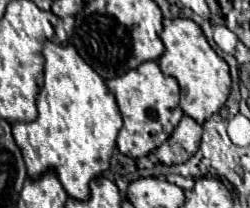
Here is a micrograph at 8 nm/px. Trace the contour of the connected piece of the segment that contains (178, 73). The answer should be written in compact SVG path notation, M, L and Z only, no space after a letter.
M171 19L165 21L163 33L161 33L165 53L159 57L159 67L165 75L173 75L179 81L181 87L181 109L185 115L193 117L197 123L203 123L213 113L217 113L231 91L231 76L229 65L213 51L213 47L207 43L201 27L193 23L191 19Z

